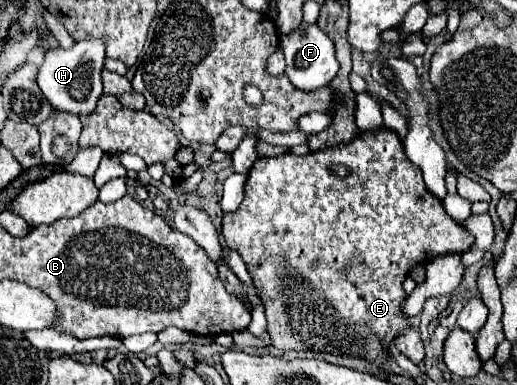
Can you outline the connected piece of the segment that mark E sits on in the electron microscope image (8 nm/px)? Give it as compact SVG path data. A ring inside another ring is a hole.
M388 128L378 130L378 132L362 132L358 134L352 142L332 146L326 150L310 152L306 156L296 156L292 152L274 156L274 158L258 158L248 172L246 180L246 196L242 204L238 206L236 212L228 212L222 216L222 236L226 240L228 248L236 248L248 268L248 274L252 276L252 284L256 290L256 296L262 300L264 314L268 320L268 336L272 344L278 350L314 350L314 352L332 352L332 354L346 354L346 356L356 356L364 358L374 364L384 364L390 356L390 346L394 344L394 338L398 338L404 330L412 326L410 318L402 312L402 302L406 300L406 292L402 288L402 282L408 276L408 270L414 264L426 262L434 256L446 254L446 252L466 252L474 244L474 236L458 224L454 218L450 218L442 206L442 200L436 198L428 188L424 186L422 172L416 164L412 164L404 152L402 140ZM332 164L344 164L350 168L350 174L346 178L336 178L330 172Z

